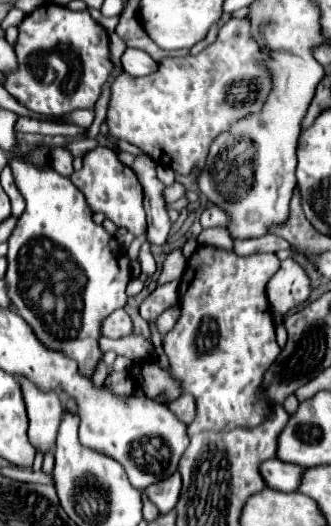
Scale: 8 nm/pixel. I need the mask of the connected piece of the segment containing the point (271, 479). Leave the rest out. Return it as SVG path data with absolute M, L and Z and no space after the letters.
M279 458L267 460L261 466L261 474L263 474L267 486L273 490L281 490L281 492L295 492L301 484L303 472L305 472L305 468L301 468L297 464L281 462Z

